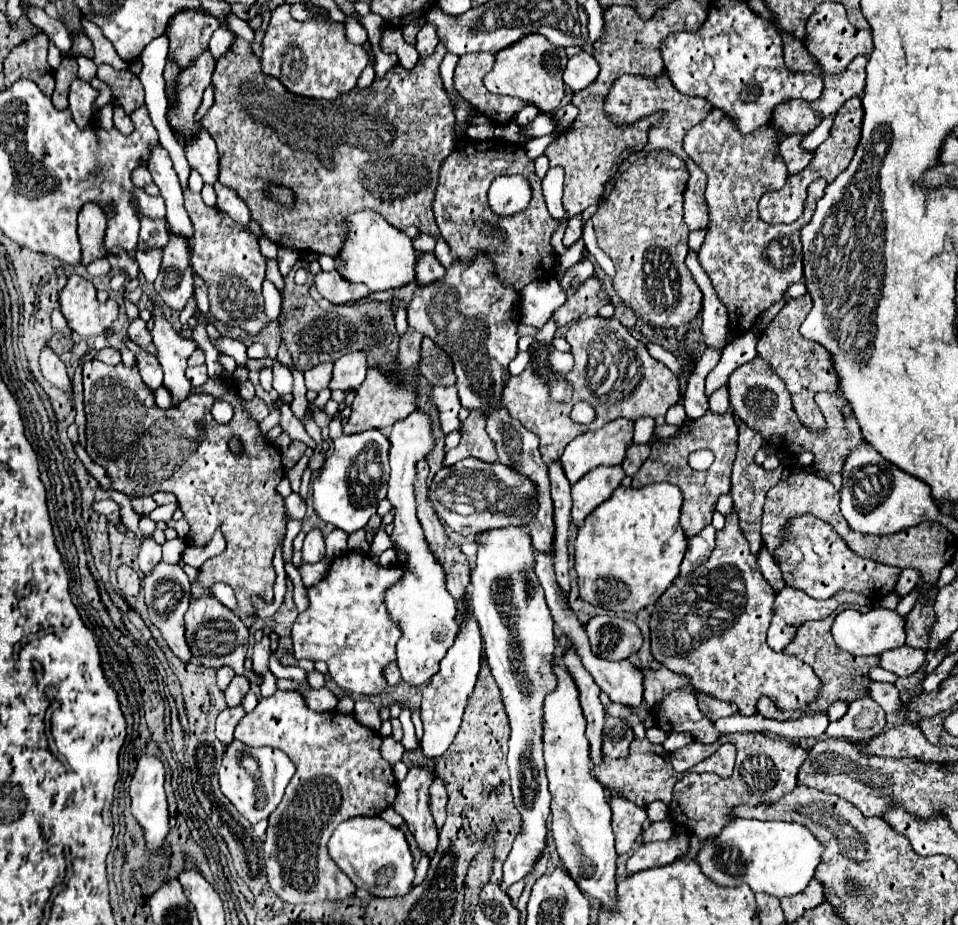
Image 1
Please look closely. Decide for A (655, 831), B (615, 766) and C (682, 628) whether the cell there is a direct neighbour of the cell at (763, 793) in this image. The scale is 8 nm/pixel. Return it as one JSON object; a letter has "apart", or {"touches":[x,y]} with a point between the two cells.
{"A":{"touches":[672,822]},"B":{"touches":[672,789]},"C":{"touches":[707,743]}}

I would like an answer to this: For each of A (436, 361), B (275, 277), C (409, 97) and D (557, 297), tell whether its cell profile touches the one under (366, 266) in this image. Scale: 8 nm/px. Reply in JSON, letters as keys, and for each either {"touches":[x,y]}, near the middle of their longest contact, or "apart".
{"A":"apart","B":"apart","C":{"touches":[361,210]},"D":"apart"}

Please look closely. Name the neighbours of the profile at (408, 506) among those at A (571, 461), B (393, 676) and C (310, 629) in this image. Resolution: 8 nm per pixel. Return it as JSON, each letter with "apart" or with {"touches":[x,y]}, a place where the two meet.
{"A":"apart","B":{"touches":[399,669]},"C":{"touches":[389,614]}}

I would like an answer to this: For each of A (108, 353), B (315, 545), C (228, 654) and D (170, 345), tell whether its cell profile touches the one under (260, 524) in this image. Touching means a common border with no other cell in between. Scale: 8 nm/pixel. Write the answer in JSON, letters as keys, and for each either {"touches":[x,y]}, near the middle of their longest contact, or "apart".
{"A":{"touches":[105,363]},"B":"apart","C":{"touches":[200,595]},"D":{"touches":[181,400]}}

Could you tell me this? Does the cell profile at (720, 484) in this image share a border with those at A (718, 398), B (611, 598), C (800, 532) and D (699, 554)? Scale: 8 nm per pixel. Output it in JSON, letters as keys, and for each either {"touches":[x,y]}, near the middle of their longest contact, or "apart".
{"A":{"touches":[717,414]},"B":{"touches":[681,504]},"C":"apart","D":{"touches":[699,532]}}

